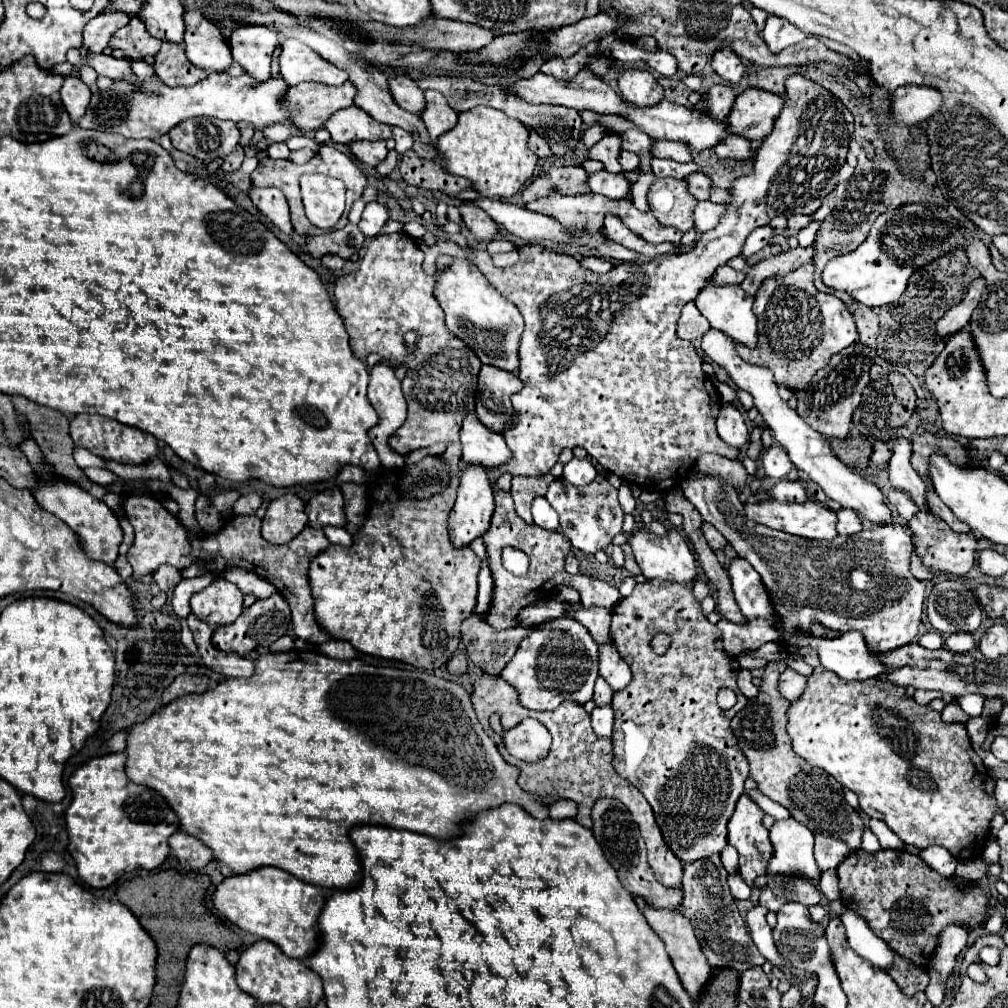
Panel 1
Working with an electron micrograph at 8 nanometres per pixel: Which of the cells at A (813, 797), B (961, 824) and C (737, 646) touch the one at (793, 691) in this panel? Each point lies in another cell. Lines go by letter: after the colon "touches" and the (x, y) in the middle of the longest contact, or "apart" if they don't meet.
A: touches (778, 688)
B: touches (802, 692)
C: apart

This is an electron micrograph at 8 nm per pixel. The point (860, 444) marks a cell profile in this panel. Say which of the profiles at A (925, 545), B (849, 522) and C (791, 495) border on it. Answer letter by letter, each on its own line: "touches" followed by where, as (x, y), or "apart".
A: apart
B: apart
C: apart

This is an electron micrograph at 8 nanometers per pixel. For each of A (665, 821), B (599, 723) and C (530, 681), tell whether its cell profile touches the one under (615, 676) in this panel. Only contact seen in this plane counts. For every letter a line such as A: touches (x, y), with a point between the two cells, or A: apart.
A: touches (626, 663)
B: apart
C: touches (597, 660)

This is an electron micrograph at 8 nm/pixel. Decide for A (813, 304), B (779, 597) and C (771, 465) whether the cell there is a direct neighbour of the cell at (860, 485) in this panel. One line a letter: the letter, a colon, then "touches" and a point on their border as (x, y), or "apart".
A: touches (755, 364)
B: touches (886, 525)
C: touches (786, 453)

